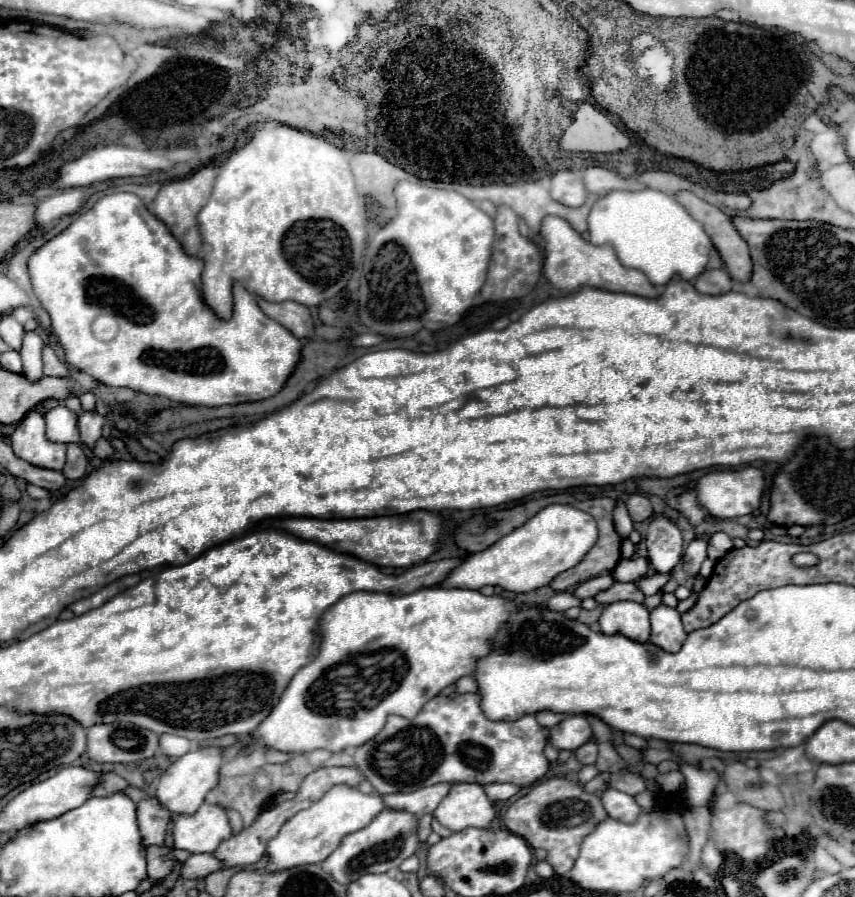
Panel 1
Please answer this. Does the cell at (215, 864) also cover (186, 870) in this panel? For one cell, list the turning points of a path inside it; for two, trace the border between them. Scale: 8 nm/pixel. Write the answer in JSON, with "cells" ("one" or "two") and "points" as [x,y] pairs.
{"cells":"one","points":[[200,865]]}

